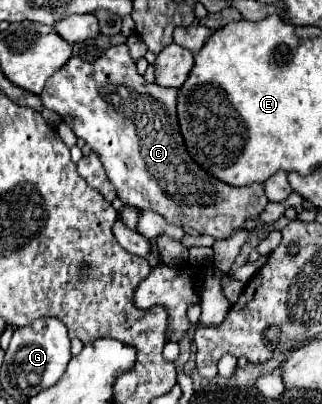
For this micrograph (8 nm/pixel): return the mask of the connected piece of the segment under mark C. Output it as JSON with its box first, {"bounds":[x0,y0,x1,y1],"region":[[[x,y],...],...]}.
{"bounds":[41,45,267,239],"region":[[[113,45],[95,61],[83,61],[71,57],[65,69],[59,69],[41,93],[41,101],[47,109],[59,113],[73,133],[99,155],[107,179],[113,183],[117,197],[133,207],[149,209],[165,217],[165,221],[179,227],[193,227],[199,233],[213,235],[215,239],[229,239],[235,231],[245,229],[247,221],[257,221],[267,207],[267,197],[261,183],[247,187],[233,187],[207,173],[189,153],[177,119],[177,89],[147,83],[139,75],[135,61],[129,55],[127,45]]]}

